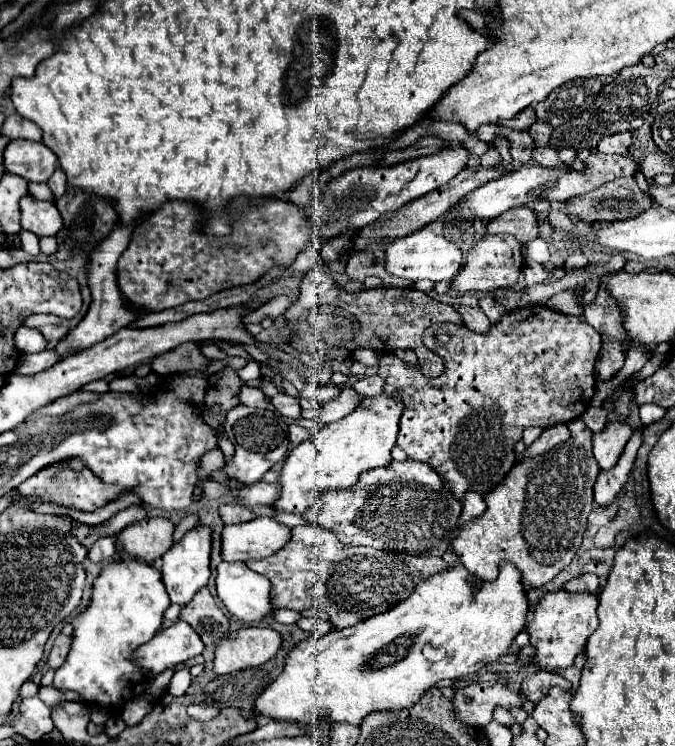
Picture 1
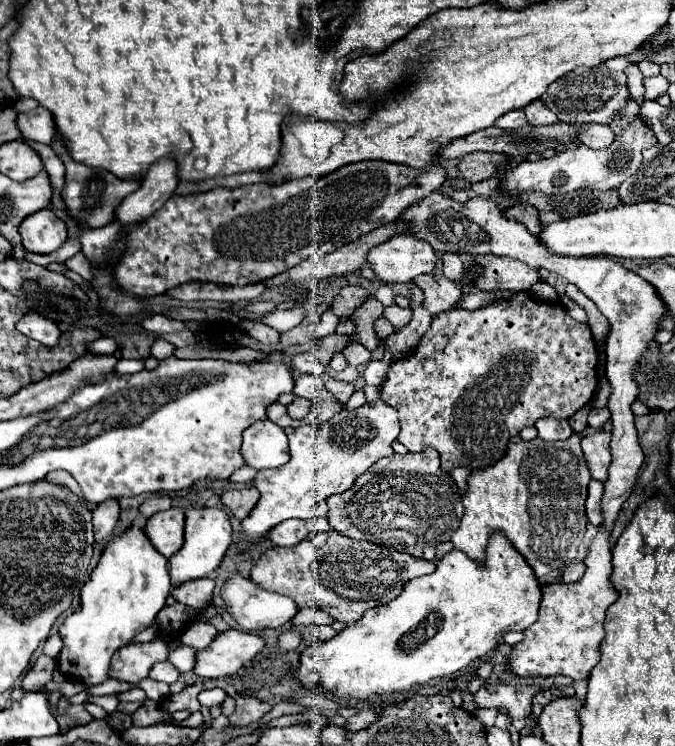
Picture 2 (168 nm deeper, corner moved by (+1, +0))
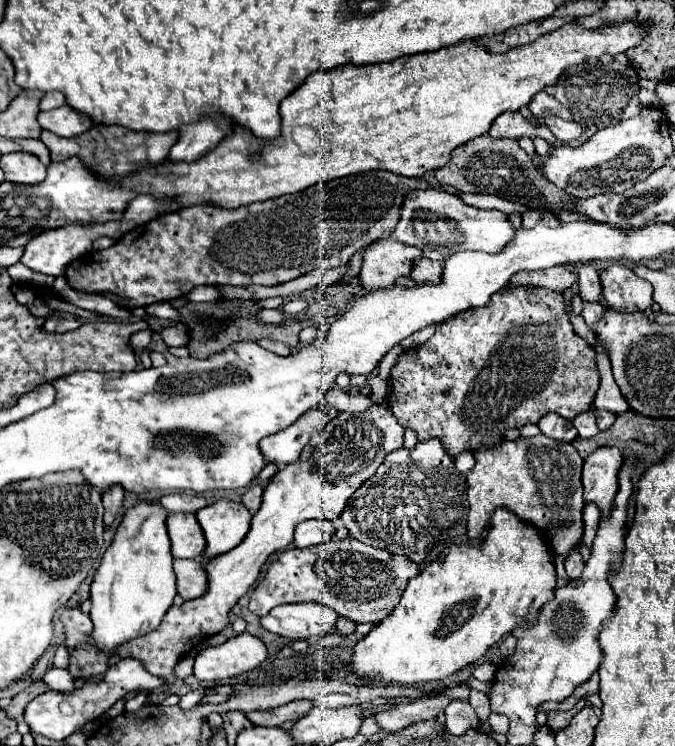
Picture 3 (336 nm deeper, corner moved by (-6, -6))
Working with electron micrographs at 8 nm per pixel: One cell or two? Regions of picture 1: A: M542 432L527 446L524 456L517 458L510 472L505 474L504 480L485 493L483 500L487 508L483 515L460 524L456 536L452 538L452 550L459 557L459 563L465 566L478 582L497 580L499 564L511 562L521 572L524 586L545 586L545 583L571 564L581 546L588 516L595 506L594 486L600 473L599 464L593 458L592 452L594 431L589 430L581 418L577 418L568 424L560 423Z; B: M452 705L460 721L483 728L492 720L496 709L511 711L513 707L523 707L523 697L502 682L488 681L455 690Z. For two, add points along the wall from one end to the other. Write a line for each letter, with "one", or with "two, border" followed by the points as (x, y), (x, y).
A: two, border (568, 424), (569, 438), (567, 440), (557, 443), (541, 454), (522, 456)
B: one

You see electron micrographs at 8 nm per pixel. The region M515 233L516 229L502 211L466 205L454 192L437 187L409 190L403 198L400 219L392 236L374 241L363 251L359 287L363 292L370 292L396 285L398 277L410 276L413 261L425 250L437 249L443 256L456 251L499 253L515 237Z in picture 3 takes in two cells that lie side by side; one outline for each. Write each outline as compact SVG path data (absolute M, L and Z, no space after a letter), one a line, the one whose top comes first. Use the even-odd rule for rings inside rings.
M430 186L406 192L392 237L417 247L421 252L437 249L443 256L448 256L456 251L499 253L515 237L515 233L516 229L502 211L477 209L466 205L454 192Z
M395 237L374 241L363 251L359 281L363 292L387 289L396 285L398 277L410 276L413 261L422 252Z

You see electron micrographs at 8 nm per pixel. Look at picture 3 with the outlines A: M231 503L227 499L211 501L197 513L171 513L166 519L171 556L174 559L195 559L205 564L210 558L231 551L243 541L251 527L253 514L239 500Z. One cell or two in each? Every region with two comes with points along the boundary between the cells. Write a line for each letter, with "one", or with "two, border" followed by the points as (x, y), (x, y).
A: two, border (194, 513), (206, 540), (201, 559)

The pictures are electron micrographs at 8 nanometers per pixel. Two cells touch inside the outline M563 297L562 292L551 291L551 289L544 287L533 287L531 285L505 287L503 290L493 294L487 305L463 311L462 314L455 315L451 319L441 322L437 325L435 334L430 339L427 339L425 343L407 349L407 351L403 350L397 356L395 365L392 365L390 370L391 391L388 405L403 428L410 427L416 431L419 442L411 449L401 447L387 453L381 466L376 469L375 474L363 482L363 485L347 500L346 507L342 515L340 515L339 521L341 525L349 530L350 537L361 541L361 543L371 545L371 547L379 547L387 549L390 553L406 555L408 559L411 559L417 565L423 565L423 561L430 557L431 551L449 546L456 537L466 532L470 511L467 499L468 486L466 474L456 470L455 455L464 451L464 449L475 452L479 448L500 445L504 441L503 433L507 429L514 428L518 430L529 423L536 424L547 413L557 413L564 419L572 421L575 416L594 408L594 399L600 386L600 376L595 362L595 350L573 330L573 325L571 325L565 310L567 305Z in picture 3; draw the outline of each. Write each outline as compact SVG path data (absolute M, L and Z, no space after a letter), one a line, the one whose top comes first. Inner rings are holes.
M531 285L519 287L505 287L501 291L493 294L487 305L475 307L462 314L455 315L451 319L437 325L435 334L427 339L425 343L403 350L397 356L395 365L391 368L391 384L388 398L388 405L393 411L393 415L403 428L411 428L416 431L418 441L427 441L432 438L440 439L443 448L448 451L450 457L455 457L464 449L471 452L478 451L479 448L488 448L500 445L504 441L504 434L507 429L520 429L529 423L538 423L547 413L557 413L564 419L572 421L575 416L585 413L594 408L594 399L600 386L600 376L595 362L595 350L592 346L579 337L573 330L573 325L569 321L567 307L562 292L551 291L544 287L533 287Z
M432 438L418 442L411 449L401 447L387 453L375 474L347 500L339 521L349 530L350 537L361 543L406 555L417 565L423 565L431 551L449 546L456 537L466 532L470 511L467 490L466 474L456 470L454 457L449 456L440 439Z

